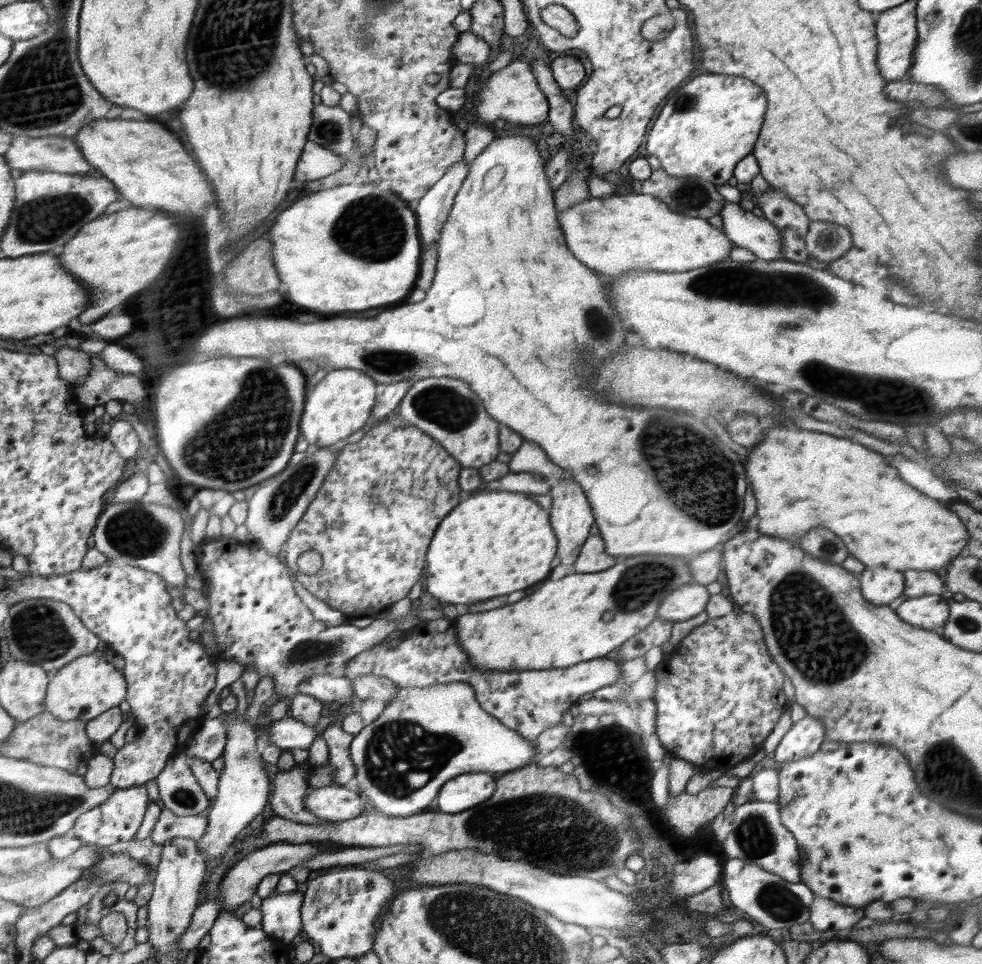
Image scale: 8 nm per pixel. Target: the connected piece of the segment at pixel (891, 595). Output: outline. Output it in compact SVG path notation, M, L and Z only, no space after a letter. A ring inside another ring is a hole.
M866 568L859 578L862 596L868 602L880 606L890 604L902 596L905 582L902 572L888 568Z

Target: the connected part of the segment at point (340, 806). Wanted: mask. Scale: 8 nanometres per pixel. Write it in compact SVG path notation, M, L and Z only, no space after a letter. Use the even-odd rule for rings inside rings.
M332 785L309 790L303 807L314 816L332 821L347 821L367 812L367 797L345 786Z

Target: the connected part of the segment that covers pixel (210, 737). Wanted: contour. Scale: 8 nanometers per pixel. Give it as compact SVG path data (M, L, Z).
M221 718L206 720L190 741L186 756L188 759L202 759L212 762L223 756L227 742L227 730Z

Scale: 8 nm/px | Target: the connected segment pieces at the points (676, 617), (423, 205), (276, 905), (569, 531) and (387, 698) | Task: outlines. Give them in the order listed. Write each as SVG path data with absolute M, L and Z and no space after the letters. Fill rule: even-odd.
M688 583L673 590L658 607L657 616L669 621L683 621L700 614L709 603L707 585Z
M465 160L453 164L452 169L419 200L416 214L419 217L419 236L424 242L424 250L438 245L440 232L444 229L455 196L469 168Z
M297 890L286 894L275 893L265 898L260 906L261 928L273 937L291 942L300 934L303 898L303 892Z
M572 477L565 478L551 487L549 492L552 498L551 523L555 534L558 536L560 546L560 558L556 558L556 566L572 566L579 558L583 545L590 536L590 528L594 524L592 508L582 487Z
M365 674L351 680L353 684L353 693L362 700L366 698L374 698L380 704L388 706L393 700L399 686L385 676L376 676L375 674Z

